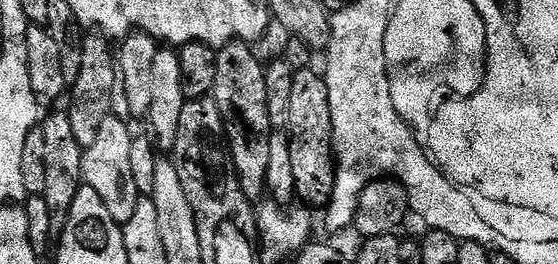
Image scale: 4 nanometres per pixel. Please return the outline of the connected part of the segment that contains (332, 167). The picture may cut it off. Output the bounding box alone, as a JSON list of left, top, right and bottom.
[286,67,336,205]

